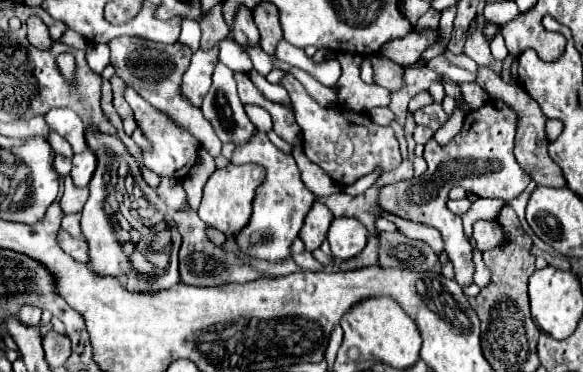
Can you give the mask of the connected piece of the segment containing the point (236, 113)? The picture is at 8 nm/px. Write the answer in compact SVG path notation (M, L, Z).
M219 64L213 74L213 86L201 104L203 116L211 122L223 144L245 146L255 136L255 126L239 102L233 70Z

